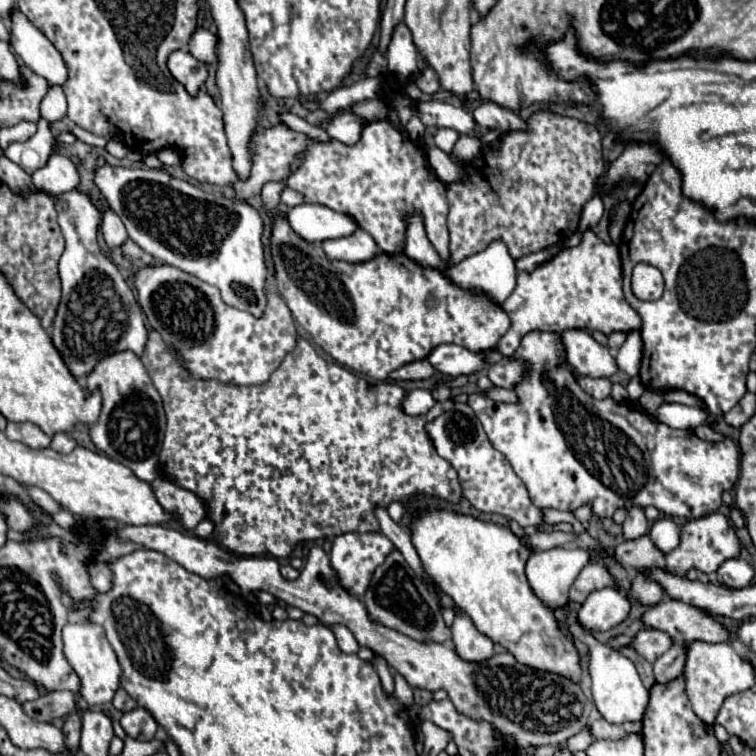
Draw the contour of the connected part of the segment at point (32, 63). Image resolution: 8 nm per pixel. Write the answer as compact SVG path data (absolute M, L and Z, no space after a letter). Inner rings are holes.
M11 10L9 14L9 44L13 52L27 64L37 76L43 76L49 84L65 84L65 62L61 62L61 54L53 50L53 44L37 30L25 14L19 10Z

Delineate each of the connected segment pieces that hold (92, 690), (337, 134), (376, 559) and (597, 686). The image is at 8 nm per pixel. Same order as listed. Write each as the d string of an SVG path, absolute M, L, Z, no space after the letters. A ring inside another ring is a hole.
M81 622L81 624L67 624L63 628L63 654L71 668L77 672L81 680L79 694L87 702L87 706L101 706L109 704L119 688L121 680L121 666L117 666L117 656L105 638L105 630L97 624Z
M343 112L339 116L333 116L333 118L325 118L319 122L319 126L331 136L331 138L337 138L339 142L345 142L345 144L353 144L357 142L359 134L361 134L361 126L365 122L361 118L355 118L353 114L349 112Z
M347 532L347 534L339 534L331 540L331 550L329 550L329 562L331 568L337 574L339 584L351 594L361 598L367 588L369 582L373 578L373 572L377 566L381 566L385 562L385 558L391 554L393 544L389 538L385 538L381 532L363 532L363 534L355 534L355 532Z
M567 602L567 630L573 638L579 638L583 644L589 646L591 652L591 662L589 662L589 672L591 672L591 680L593 680L593 700L597 710L601 712L601 716L607 722L613 724L623 724L623 722L635 722L641 720L647 708L647 700L649 700L649 690L643 686L635 664L625 658L623 654L619 654L617 650L609 648L607 644L601 644L599 640L593 638L593 634L577 620L577 612L581 608L579 602Z

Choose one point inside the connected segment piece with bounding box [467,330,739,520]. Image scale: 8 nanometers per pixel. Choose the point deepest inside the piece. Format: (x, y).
(569, 449)

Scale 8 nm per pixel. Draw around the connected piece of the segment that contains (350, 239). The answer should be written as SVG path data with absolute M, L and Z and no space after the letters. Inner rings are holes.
M357 228L351 236L325 240L321 242L321 248L331 260L345 260L345 262L365 262L373 258L373 254L379 254L379 248L373 242L373 238L361 228Z

